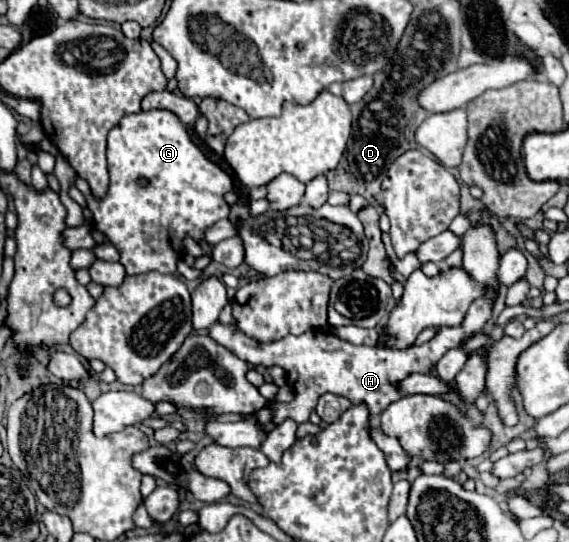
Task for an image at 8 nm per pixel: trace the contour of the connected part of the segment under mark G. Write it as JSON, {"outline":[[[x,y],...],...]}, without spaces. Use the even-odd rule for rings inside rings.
{"outline":[[[148,110],[124,116],[108,132],[108,174],[108,194],[100,200],[94,198],[86,180],[76,180],[74,184],[86,196],[98,230],[120,250],[120,262],[126,268],[126,274],[142,274],[148,270],[178,274],[176,260],[182,258],[182,238],[192,236],[202,246],[202,230],[210,228],[220,218],[228,218],[230,208],[224,202],[224,194],[232,190],[232,178],[192,144],[186,126],[168,110]],[[140,176],[150,180],[146,188],[136,184]]]}

